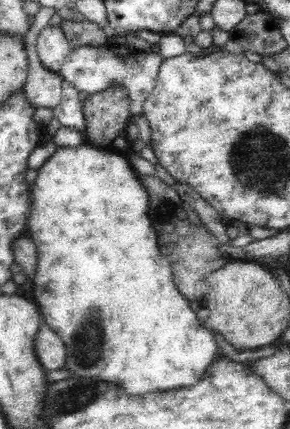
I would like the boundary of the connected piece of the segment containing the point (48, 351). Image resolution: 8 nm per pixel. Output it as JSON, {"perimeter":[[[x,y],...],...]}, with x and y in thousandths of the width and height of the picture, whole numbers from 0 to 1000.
{"perimeter":[[[141,748],[134,772],[121,783],[121,828],[141,853],[169,865],[224,858],[231,809],[207,793],[203,779]]]}

